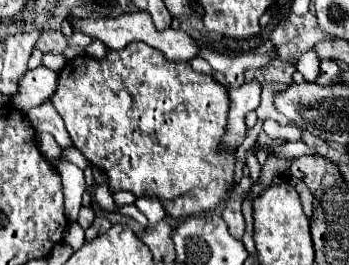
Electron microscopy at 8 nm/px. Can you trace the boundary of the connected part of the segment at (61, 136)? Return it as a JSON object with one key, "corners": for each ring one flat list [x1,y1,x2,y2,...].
{"corners":[[44,101,38,107,32,107,26,115,38,133,50,133,62,149,73,145,63,119,54,111,54,106,50,101]]}

